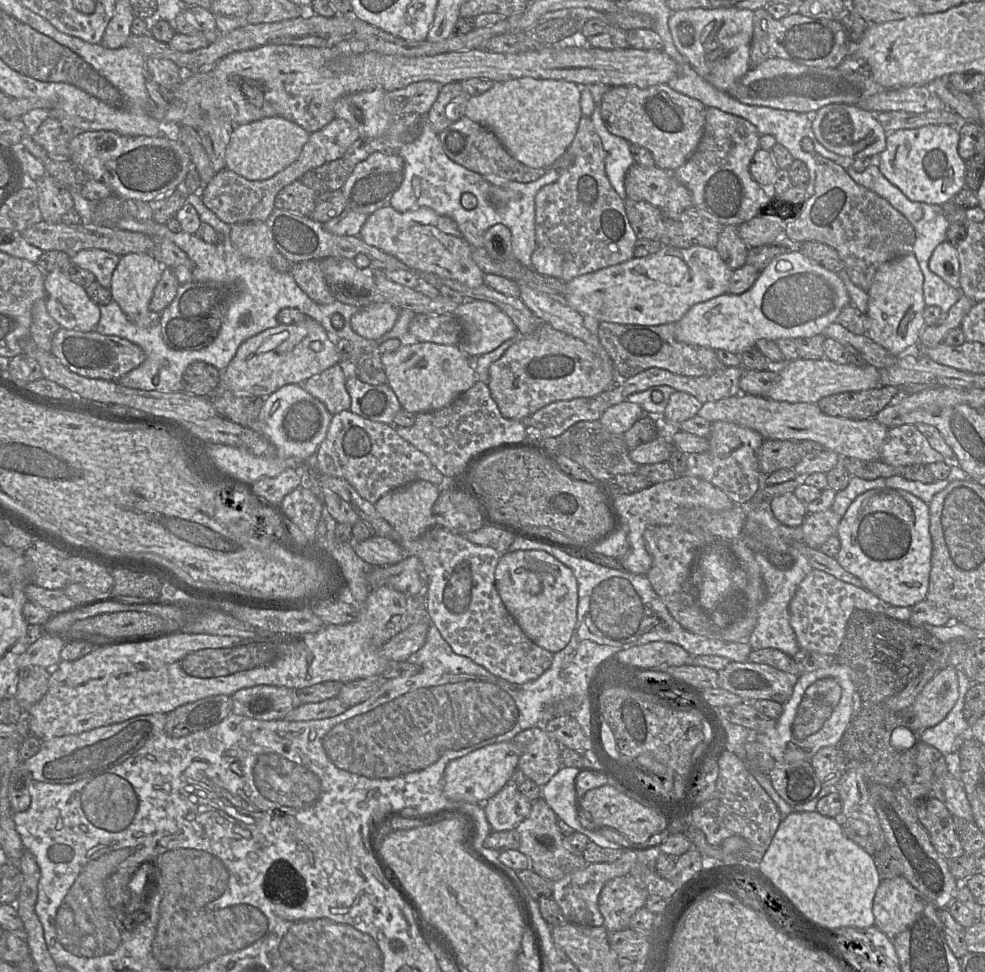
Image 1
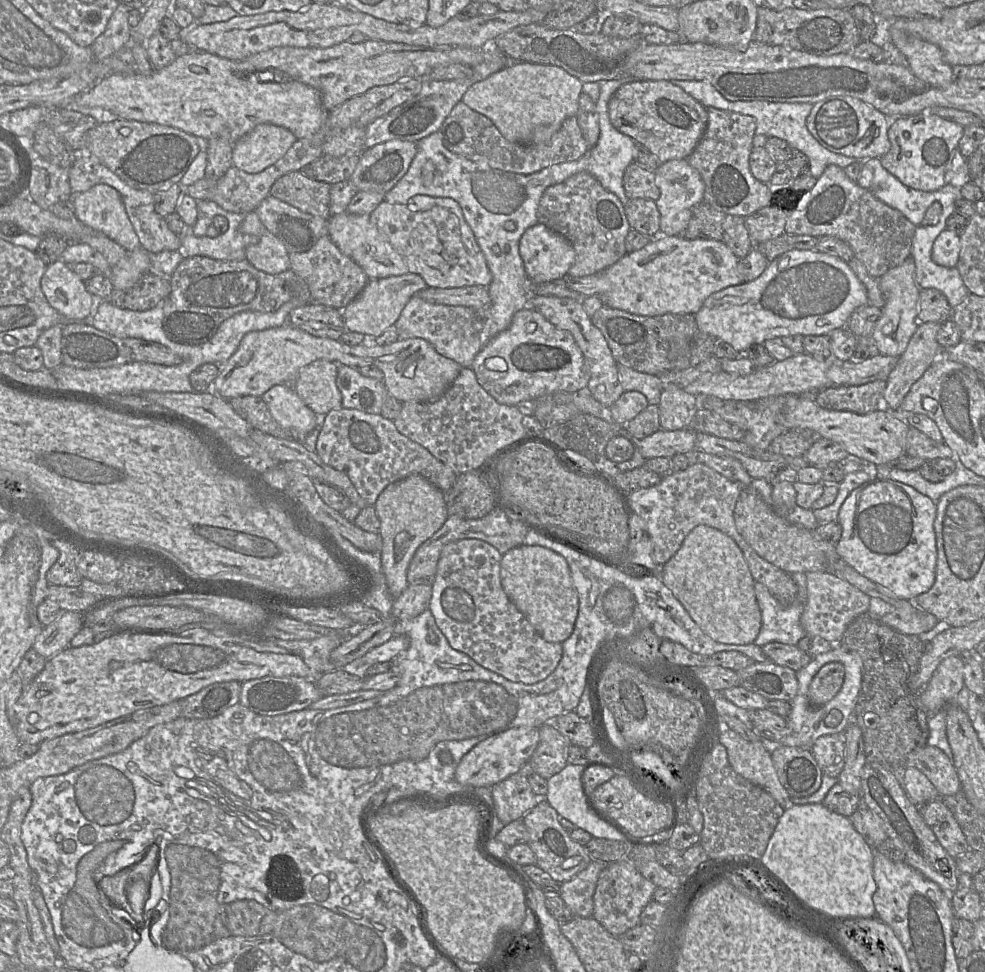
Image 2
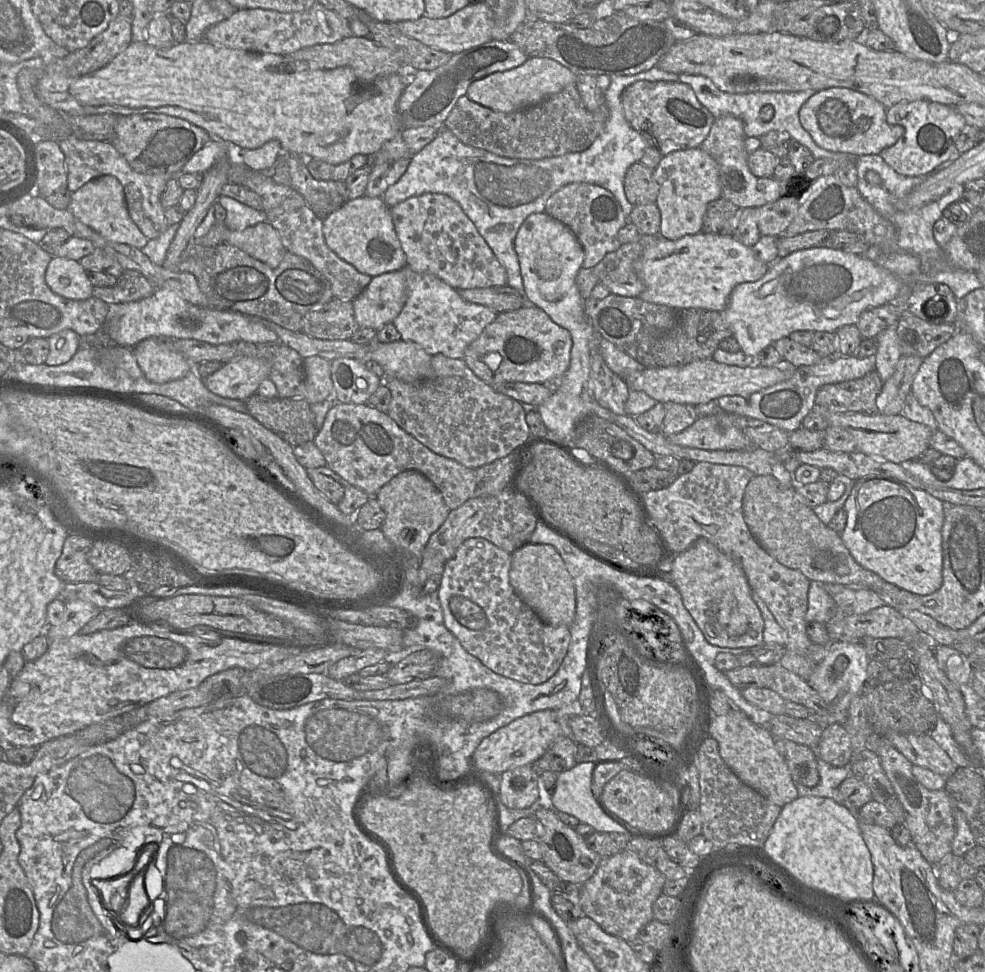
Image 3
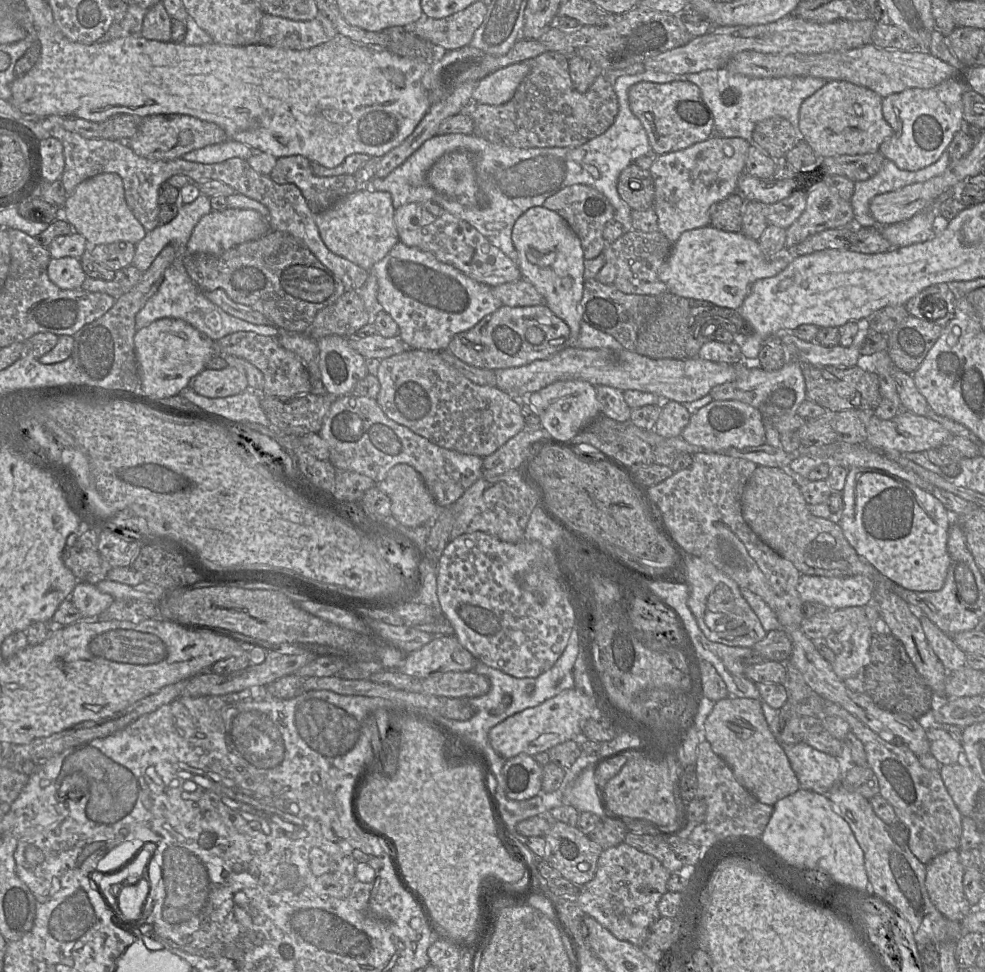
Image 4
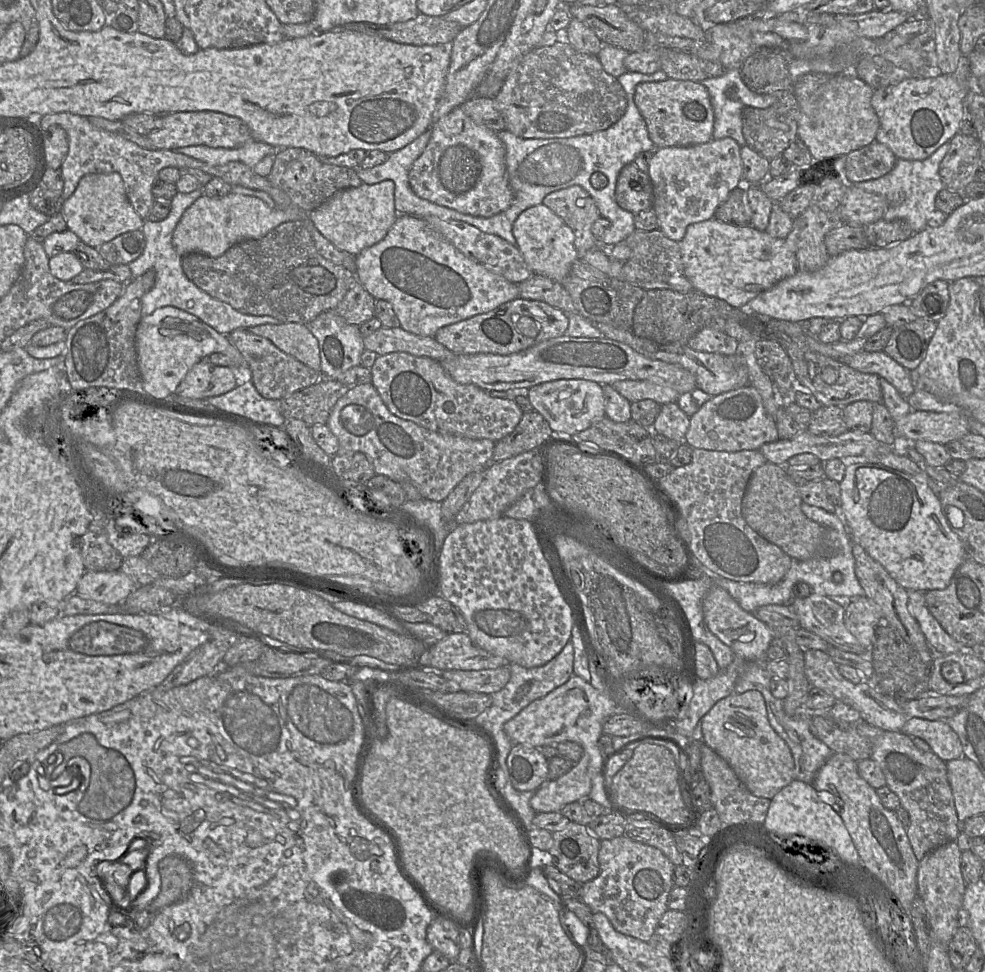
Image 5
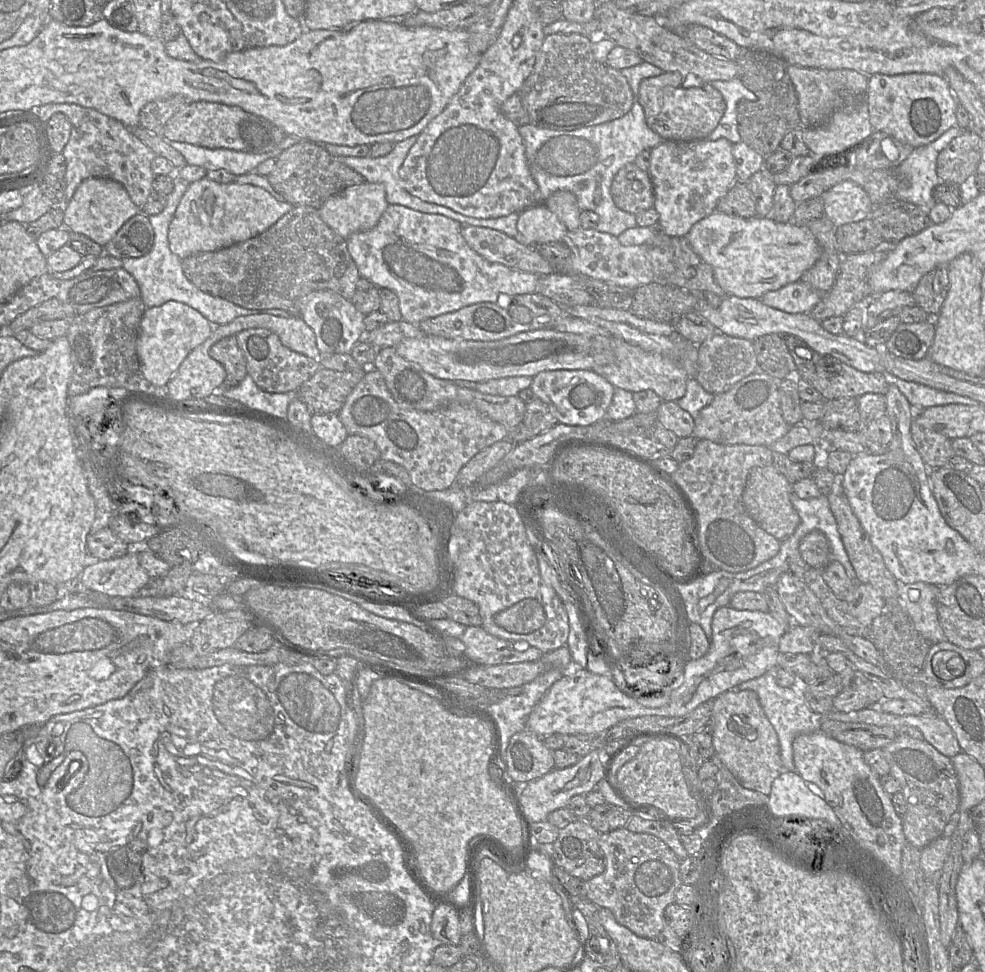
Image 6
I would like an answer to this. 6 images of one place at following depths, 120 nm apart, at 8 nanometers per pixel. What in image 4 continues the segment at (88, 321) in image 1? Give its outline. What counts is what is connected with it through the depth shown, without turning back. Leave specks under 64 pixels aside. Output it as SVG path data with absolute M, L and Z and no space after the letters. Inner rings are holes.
M73 257L51 258L47 273L49 279L64 290L81 289L87 278L79 259Z

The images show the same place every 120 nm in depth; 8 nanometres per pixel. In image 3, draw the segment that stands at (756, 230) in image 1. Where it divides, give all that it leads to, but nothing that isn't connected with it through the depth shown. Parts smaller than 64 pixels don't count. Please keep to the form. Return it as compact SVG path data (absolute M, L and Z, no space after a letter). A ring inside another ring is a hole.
M784 196L757 208L757 225L761 236L779 237L793 221L802 200Z

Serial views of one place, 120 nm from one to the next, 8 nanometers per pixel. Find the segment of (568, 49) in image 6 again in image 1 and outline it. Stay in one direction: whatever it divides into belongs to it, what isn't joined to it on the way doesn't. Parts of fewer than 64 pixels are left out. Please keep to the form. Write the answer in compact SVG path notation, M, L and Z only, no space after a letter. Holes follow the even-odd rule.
M466 114L443 130L439 138L447 156L457 164L481 175L496 175L521 183L532 182L549 170L561 171L572 162L571 155L566 152L548 168L529 168L513 158L491 130L472 121Z

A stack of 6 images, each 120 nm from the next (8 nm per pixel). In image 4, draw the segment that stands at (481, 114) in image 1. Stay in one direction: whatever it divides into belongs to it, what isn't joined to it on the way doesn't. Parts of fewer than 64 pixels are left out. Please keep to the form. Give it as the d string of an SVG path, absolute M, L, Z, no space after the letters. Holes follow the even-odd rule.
M522 61L489 74L473 90L473 101L493 106L505 104L530 70L531 61Z

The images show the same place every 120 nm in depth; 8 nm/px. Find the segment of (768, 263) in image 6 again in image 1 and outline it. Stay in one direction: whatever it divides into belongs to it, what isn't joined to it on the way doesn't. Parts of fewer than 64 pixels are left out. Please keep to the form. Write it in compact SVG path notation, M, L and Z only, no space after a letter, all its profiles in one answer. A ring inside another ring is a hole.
M662 246L658 252L646 257L633 257L623 263L575 277L565 283L563 295L574 310L599 322L640 325L676 323L693 305L727 293L732 272L715 248L692 246L678 249Z

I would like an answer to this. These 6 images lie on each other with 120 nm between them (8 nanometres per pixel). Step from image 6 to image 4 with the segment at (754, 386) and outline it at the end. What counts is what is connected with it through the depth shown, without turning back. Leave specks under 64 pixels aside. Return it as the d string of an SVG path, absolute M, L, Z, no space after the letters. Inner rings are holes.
M713 400L700 408L691 415L689 424L683 429L680 436L707 452L724 452L730 448L744 449L766 443L766 431L761 412L738 400Z

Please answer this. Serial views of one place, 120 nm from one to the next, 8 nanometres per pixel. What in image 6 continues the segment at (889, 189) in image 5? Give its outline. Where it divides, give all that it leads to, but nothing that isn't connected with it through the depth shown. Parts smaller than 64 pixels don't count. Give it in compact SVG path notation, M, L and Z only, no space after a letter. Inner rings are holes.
M953 126L933 142L915 148L893 170L898 179L898 188L892 200L910 202L926 211L930 211L936 203L933 199L932 191L942 183L936 173L938 154L953 138L961 133L963 133L962 129L958 126Z

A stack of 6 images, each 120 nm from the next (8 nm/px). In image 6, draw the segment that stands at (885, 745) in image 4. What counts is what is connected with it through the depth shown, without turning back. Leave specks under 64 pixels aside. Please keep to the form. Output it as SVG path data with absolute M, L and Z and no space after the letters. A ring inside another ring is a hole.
M899 733L893 742L881 749L906 802L907 812L903 818L906 841L923 849L942 836L946 824L958 810L959 786L951 759L927 741L914 739L906 733Z

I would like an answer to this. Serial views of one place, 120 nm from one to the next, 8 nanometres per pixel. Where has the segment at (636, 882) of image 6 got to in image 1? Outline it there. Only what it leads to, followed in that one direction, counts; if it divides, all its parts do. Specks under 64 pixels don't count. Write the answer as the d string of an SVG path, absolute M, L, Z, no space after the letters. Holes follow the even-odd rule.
M629 874L609 880L599 895L599 910L608 933L627 929L631 917L645 906L648 896Z

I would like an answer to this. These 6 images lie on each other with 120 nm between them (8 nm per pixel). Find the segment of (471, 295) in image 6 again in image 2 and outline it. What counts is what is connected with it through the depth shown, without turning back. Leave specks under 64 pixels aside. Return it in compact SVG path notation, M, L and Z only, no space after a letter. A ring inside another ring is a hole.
M415 294L404 307L395 327L399 340L422 338L442 356L472 367L473 360L482 349L483 312L465 306L449 306L427 302Z

